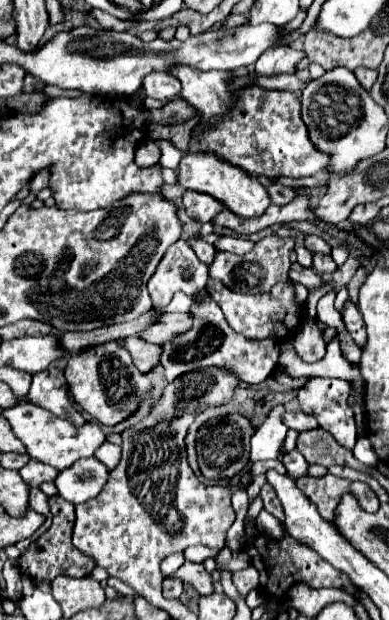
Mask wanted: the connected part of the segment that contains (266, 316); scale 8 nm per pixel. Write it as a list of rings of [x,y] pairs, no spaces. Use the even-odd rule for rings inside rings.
[[[208,278],[206,284],[208,294],[214,298],[214,302],[222,308],[230,328],[238,334],[242,334],[248,340],[264,340],[264,338],[272,338],[274,342],[286,342],[296,338],[296,334],[302,330],[302,324],[306,322],[304,316],[304,306],[296,302],[296,292],[294,292],[294,284],[290,284],[290,280],[286,282],[278,282],[272,292],[266,294],[238,294],[238,292],[230,292],[230,288],[226,288],[220,280]]]

